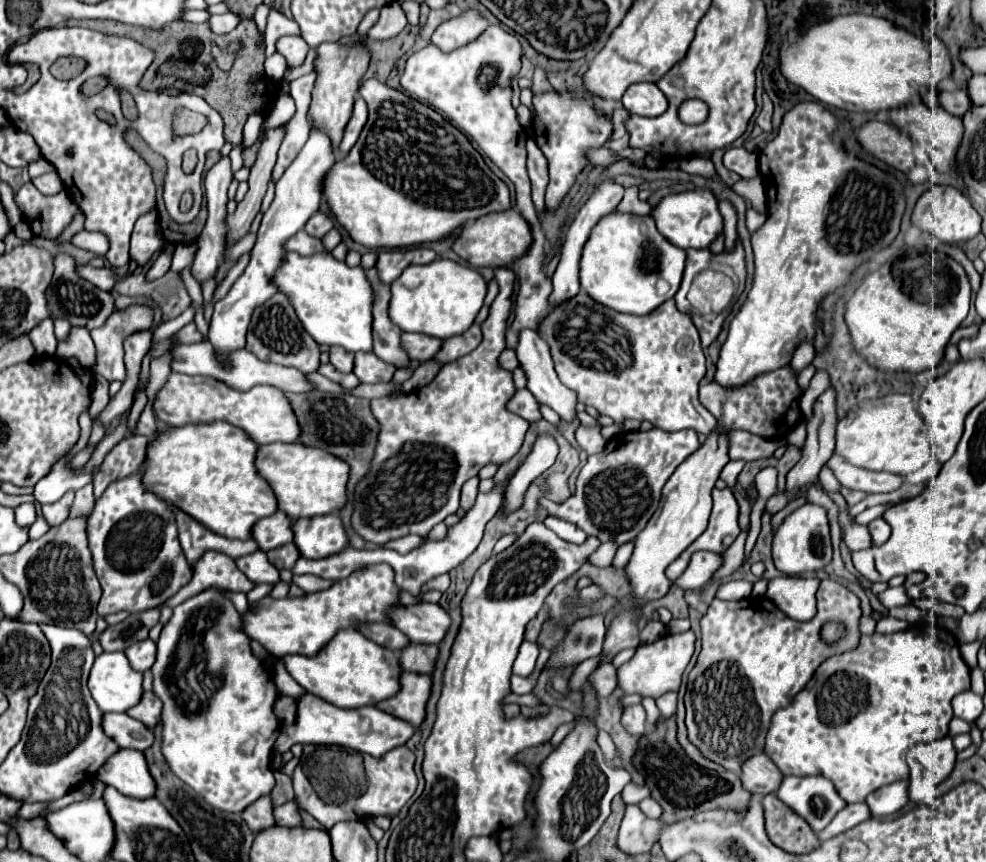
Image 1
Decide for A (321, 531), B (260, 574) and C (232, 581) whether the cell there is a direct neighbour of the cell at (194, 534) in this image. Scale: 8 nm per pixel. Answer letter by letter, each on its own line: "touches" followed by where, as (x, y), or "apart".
A: apart
B: touches (246, 553)
C: touches (213, 551)

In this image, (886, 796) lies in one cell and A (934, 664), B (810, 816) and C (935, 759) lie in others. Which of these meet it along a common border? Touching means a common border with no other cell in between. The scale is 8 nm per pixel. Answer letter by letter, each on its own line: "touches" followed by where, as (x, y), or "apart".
A: touches (884, 785)
B: apart
C: touches (906, 791)

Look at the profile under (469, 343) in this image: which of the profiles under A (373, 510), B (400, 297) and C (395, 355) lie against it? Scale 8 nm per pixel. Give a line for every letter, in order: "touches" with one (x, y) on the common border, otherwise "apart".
A: touches (471, 350)
B: touches (458, 334)
C: apart

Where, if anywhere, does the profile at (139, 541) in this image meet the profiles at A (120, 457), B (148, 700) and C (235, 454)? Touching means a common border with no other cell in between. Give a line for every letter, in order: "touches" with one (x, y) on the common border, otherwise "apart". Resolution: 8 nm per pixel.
A: touches (115, 481)
B: apart
C: touches (151, 491)

